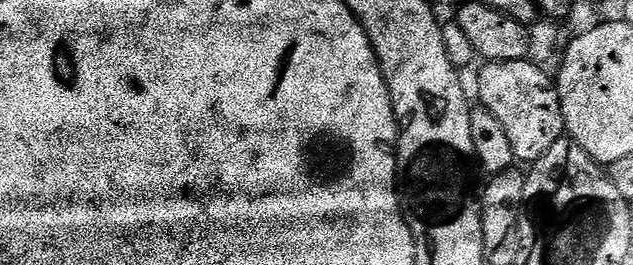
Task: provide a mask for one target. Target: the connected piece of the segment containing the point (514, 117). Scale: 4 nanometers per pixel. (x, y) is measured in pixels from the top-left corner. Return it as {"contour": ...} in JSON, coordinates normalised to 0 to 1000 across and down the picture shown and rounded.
{"contour":[[[836,223],[780,226],[763,249],[752,302],[757,404],[787,445],[793,491],[799,491],[799,521],[806,521],[817,608],[858,608],[859,585],[893,509],[888,385],[874,291],[858,275]]]}

